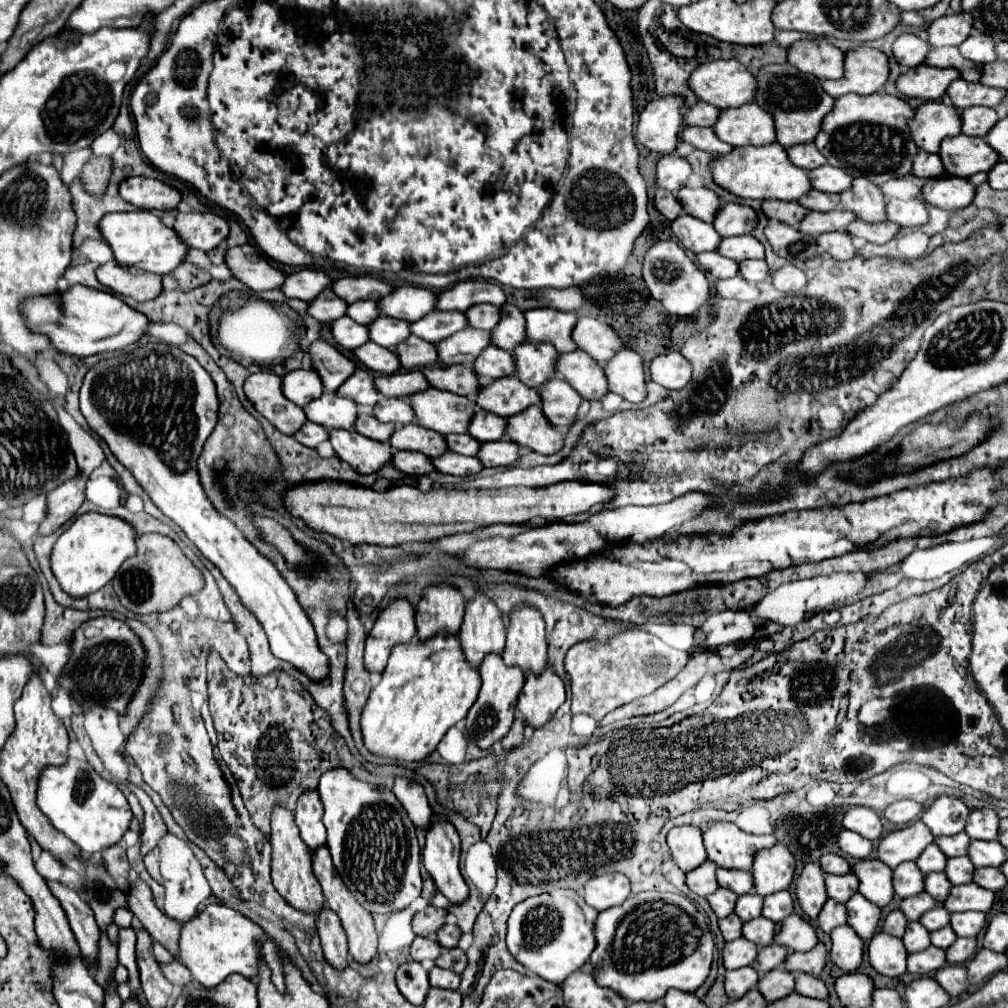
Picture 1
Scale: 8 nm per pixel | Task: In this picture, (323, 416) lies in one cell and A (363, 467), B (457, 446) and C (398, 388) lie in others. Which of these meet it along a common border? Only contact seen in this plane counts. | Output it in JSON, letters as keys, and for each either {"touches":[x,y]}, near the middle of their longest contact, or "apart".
{"A":{"touches":[342,428]},"B":"apart","C":"apart"}

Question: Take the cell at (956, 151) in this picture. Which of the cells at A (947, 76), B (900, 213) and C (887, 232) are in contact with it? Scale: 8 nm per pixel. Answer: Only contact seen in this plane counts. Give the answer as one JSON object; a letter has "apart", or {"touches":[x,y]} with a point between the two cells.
{"A":"apart","B":"apart","C":"apart"}

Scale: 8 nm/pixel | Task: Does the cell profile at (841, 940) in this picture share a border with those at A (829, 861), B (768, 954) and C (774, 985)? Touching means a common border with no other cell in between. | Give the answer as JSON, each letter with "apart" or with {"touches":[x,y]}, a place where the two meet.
{"A":"apart","B":"apart","C":"apart"}

